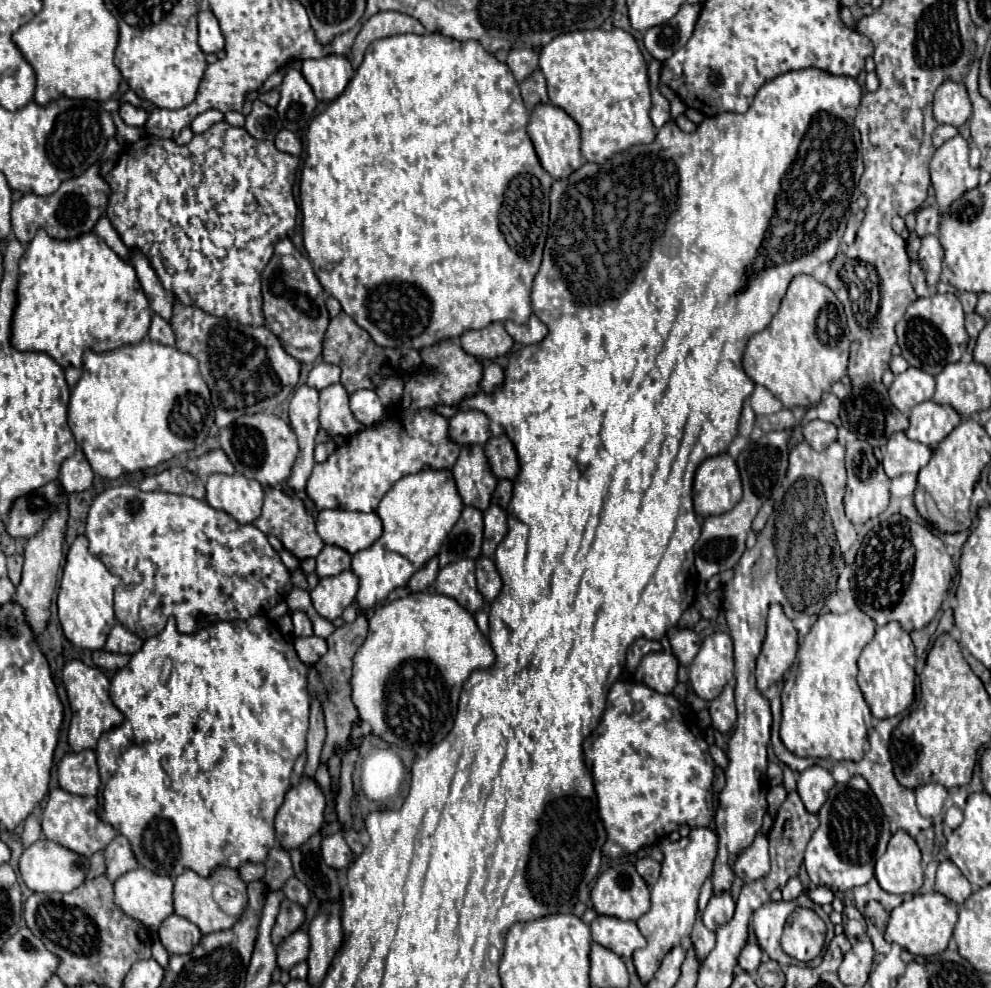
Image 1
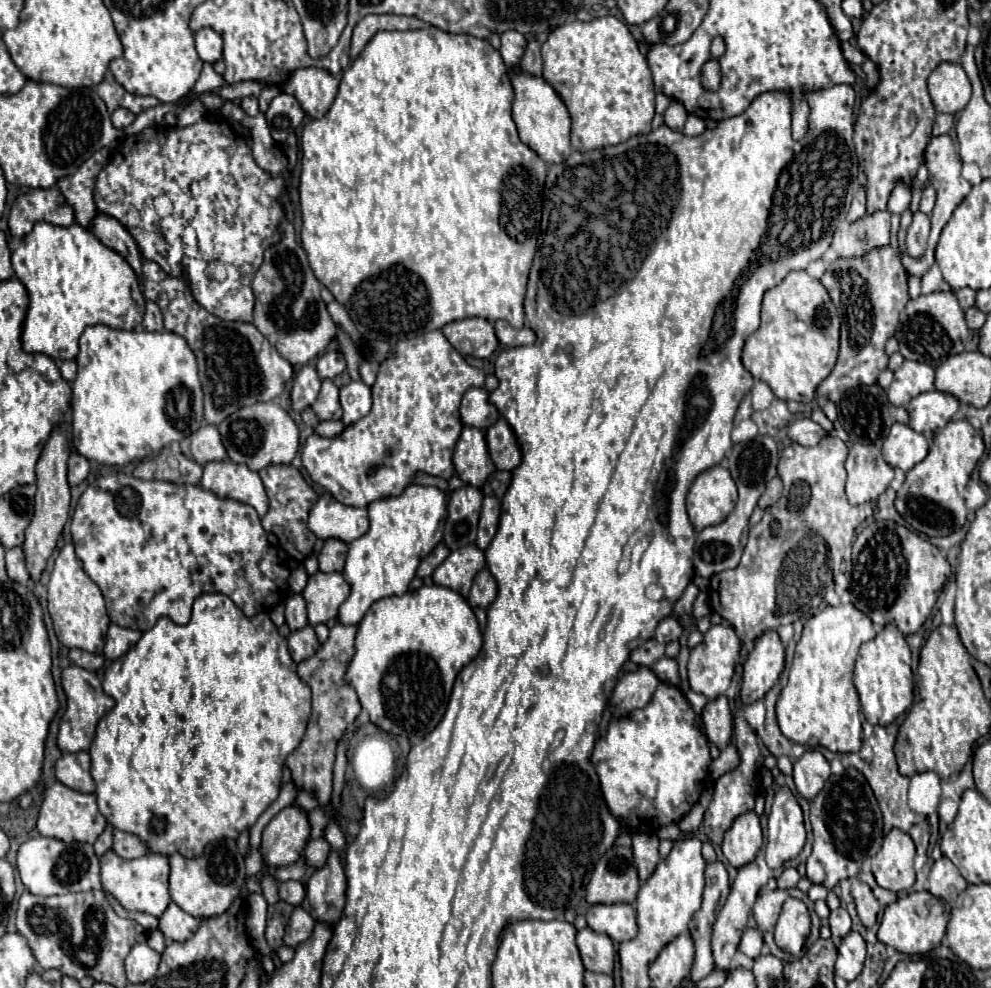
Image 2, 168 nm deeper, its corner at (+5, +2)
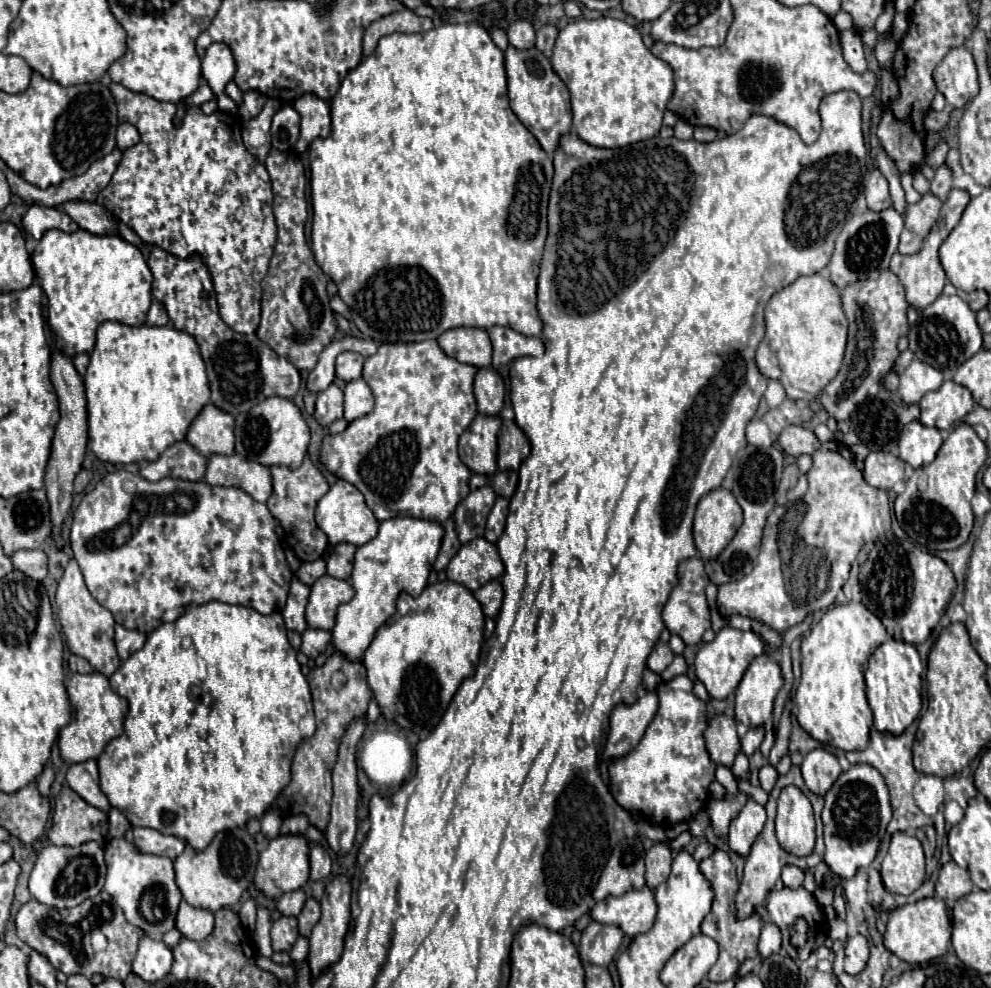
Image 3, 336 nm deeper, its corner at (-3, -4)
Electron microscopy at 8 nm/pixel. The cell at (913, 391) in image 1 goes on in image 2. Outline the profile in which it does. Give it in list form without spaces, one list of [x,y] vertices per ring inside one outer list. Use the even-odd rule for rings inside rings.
[[[905,359],[903,365],[895,371],[895,379],[887,389],[887,395],[893,405],[905,405],[915,395],[935,389],[933,383],[935,383],[933,367]]]

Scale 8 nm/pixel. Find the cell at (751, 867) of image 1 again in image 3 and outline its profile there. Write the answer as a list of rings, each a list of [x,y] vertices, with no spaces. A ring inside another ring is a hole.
[[[749,799],[745,803],[745,807],[741,809],[741,813],[737,815],[737,819],[733,819],[733,823],[729,827],[731,851],[739,853],[741,857],[747,857],[753,841],[761,835],[761,831],[765,827],[765,819],[767,819],[765,809],[761,805],[757,805],[753,799]]]

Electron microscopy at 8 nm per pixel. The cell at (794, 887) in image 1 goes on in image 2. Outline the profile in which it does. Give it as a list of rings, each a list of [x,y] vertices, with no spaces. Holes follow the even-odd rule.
[[[787,867],[787,869],[783,869],[781,877],[777,879],[777,885],[779,885],[779,889],[791,889],[791,887],[795,887],[795,885],[797,885],[797,881],[799,881],[799,879],[801,879],[801,875],[797,873],[797,869]]]

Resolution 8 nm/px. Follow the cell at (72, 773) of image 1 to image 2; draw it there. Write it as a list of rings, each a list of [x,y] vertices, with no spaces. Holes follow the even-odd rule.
[[[65,753],[55,763],[57,779],[81,793],[95,793],[95,783],[89,773],[89,755],[87,753]]]

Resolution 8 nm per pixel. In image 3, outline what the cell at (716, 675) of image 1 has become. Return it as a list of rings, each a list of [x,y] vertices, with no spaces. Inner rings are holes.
[[[723,627],[711,643],[705,643],[695,657],[695,673],[713,699],[727,699],[735,693],[749,663],[763,653],[763,641],[753,631]]]

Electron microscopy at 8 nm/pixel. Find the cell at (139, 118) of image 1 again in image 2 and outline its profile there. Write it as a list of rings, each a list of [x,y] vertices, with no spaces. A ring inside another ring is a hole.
[[[117,109],[113,115],[111,115],[111,121],[113,121],[113,127],[123,131],[125,127],[129,127],[133,121],[135,121],[135,113],[127,111],[127,109]]]

